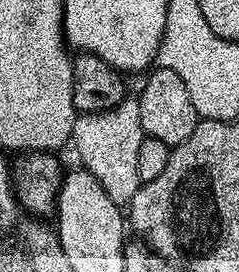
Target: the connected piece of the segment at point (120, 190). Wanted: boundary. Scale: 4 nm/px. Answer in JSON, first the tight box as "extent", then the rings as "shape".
{"extent":[70,97,146,208],"shape":[[[126,97],[116,107],[108,111],[85,112],[79,114],[76,121],[70,127],[70,141],[75,145],[76,151],[82,161],[81,166],[89,171],[103,188],[106,195],[119,208],[125,208],[132,202],[134,193],[140,188],[140,178],[138,177],[138,152],[141,141],[146,137],[141,127],[141,107],[137,98]]]}

